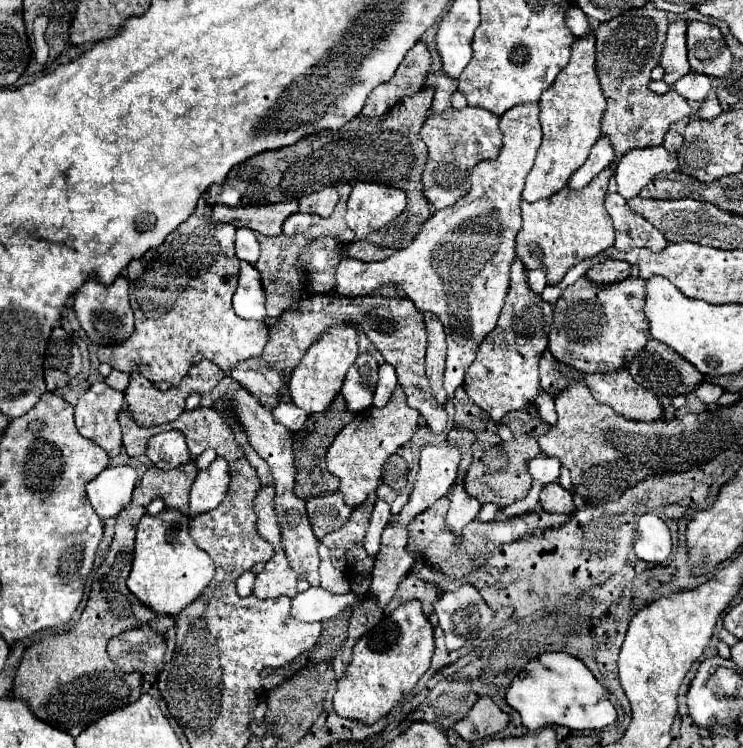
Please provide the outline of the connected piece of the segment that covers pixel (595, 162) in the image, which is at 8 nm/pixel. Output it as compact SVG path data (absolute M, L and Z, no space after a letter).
M601 135L597 139L597 143L591 147L589 159L585 161L585 165L573 173L573 177L569 179L571 189L583 189L595 175L599 175L607 165L611 165L611 161L615 161L615 149L611 145L611 139L607 135Z

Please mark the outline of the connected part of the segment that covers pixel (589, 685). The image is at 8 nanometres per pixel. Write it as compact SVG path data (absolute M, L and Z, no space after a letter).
M543 653L525 665L525 673L515 677L505 695L507 705L519 711L523 725L529 731L545 725L563 725L569 729L601 729L617 719L617 711L609 701L605 687L593 677L583 661L569 653Z

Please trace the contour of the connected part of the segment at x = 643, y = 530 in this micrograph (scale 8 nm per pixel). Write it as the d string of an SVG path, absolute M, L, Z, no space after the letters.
M653 513L641 515L633 549L641 561L663 563L671 553L671 535L667 525Z

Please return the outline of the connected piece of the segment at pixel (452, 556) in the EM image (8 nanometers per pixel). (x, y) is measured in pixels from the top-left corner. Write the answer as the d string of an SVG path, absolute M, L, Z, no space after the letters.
M443 497L433 507L429 507L427 511L423 511L421 515L417 515L413 519L413 523L409 525L409 535L411 535L409 549L413 549L417 555L423 555L423 559L431 567L443 571L453 581L459 581L463 577L465 577L465 581L473 581L473 577L489 577L489 567L497 563L497 557L493 557L493 549L497 549L501 543L511 543L525 535L541 533L549 527L557 527L557 525L563 525L569 521L569 515L549 513L549 511L531 511L531 513L511 517L505 521L489 521L489 523L473 521L465 527L463 543L457 545L455 533L451 529L447 529L447 525L445 525L447 509L449 509L449 499Z

